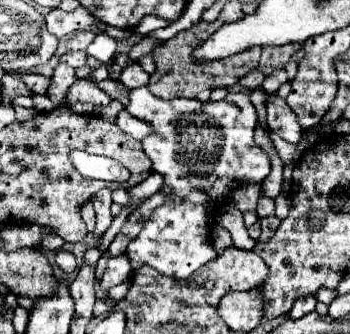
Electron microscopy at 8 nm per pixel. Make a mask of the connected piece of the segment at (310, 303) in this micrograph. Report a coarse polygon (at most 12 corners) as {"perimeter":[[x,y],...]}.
{"perimeter":[[316,296],[298,298],[290,318],[302,318],[316,306]]}

